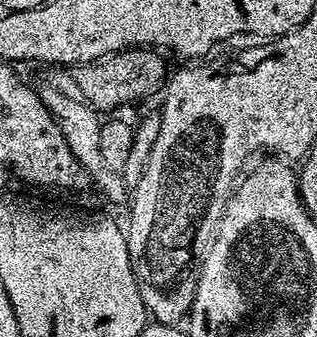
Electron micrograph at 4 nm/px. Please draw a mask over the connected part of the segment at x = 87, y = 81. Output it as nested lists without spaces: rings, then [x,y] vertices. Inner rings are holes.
[[[154,48],[120,50],[95,62],[73,67],[72,75],[79,89],[79,97],[94,110],[104,112],[114,110],[117,106],[126,106],[129,102],[138,102],[157,90],[159,93],[167,81],[168,69],[165,60],[158,54],[161,53]]]

